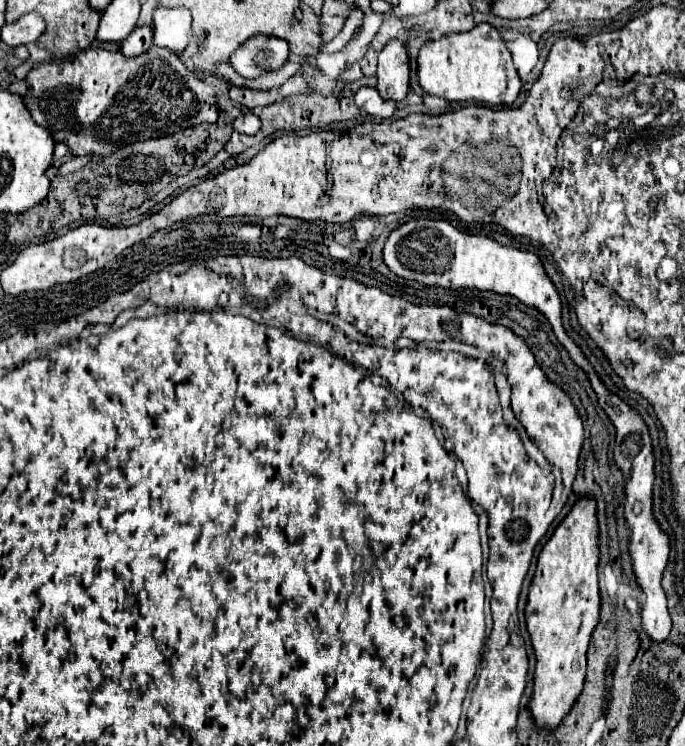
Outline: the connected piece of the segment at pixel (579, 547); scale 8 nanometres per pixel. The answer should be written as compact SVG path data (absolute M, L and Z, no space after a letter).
M582 496L542 548L528 592L526 624L536 652L534 696L530 700L530 710L538 726L554 730L582 690L586 650L600 620L602 602L598 588L598 566L600 528L596 518L596 500L592 496Z

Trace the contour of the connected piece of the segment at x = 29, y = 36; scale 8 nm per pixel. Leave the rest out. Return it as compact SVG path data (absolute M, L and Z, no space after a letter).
M26 14L26 18L20 18L16 24L4 24L2 26L2 42L10 48L26 46L30 42L36 42L36 38L44 32L44 20L40 20L38 14Z

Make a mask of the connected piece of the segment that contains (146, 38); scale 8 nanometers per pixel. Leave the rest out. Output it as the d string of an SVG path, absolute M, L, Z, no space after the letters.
M150 26L134 28L132 34L120 44L122 54L124 56L140 56L140 54L144 54L148 50L150 42L152 42L152 36L154 36L154 30Z

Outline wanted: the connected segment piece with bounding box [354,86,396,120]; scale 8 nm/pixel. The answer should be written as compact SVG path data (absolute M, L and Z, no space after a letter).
M364 86L356 92L354 102L370 118L378 118L378 120L390 118L394 112L394 106L396 106L396 102L388 102L388 100L380 98L380 94L376 94L376 88L368 88L368 86Z

